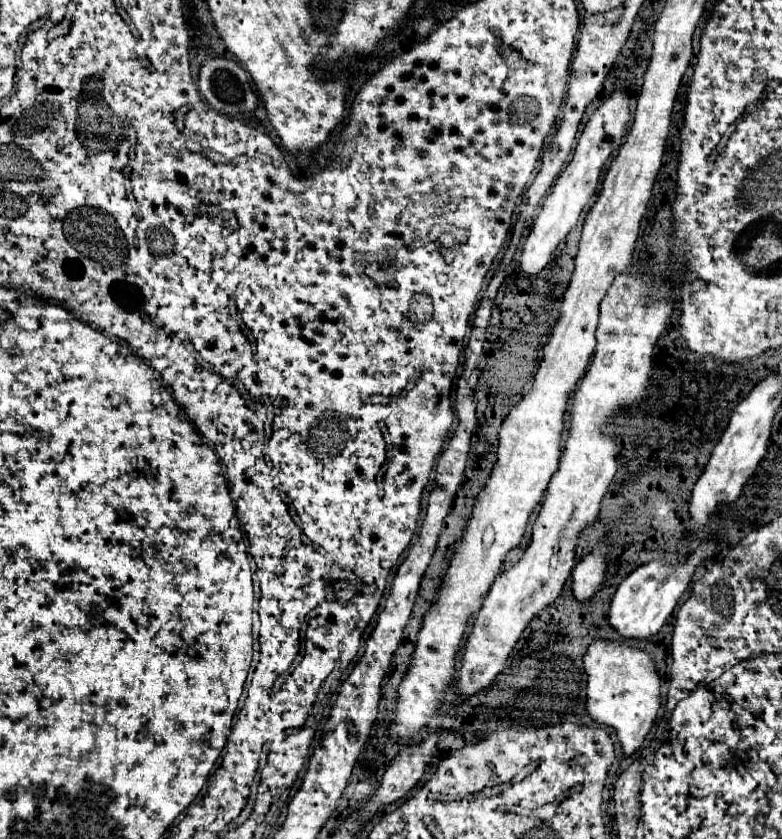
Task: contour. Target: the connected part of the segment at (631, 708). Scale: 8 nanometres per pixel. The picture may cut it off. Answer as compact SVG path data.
M596 639L584 655L584 669L588 675L586 707L590 717L596 723L614 727L624 755L632 755L642 745L660 709L660 675L654 657L620 641Z

